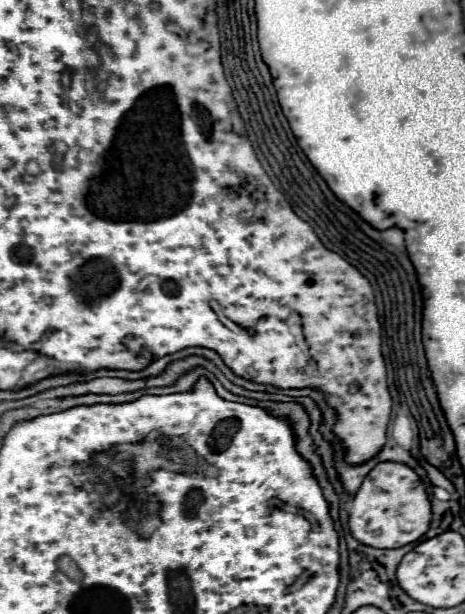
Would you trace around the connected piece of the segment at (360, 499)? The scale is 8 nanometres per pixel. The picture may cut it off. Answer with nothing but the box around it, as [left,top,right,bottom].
[349,463,430,549]

